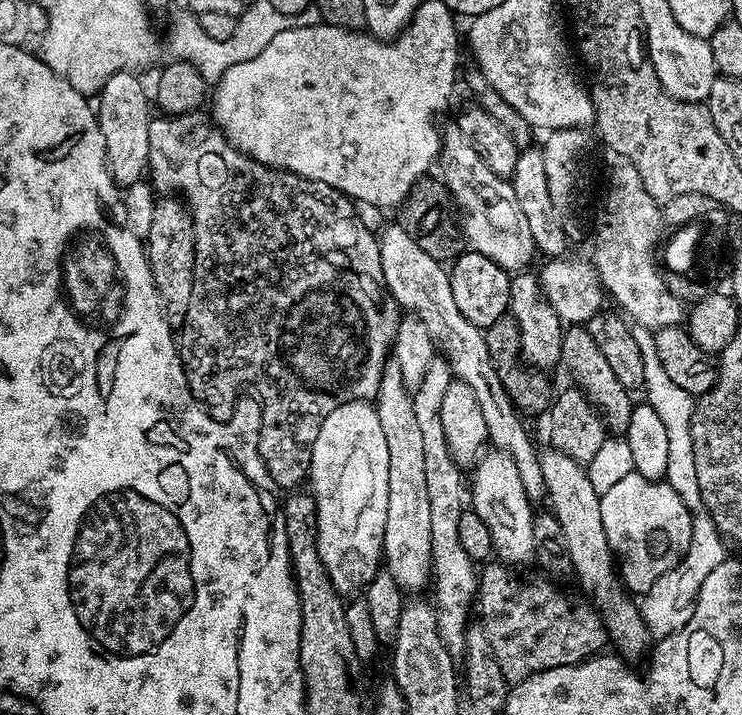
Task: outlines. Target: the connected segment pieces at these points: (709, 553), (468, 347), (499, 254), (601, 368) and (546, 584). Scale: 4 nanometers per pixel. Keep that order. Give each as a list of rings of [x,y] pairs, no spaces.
[[[641,324],[631,325],[634,334],[634,343],[638,345],[638,350],[642,354],[642,374],[644,375],[643,391],[648,392],[646,402],[658,410],[658,418],[666,422],[666,435],[670,442],[670,451],[666,458],[666,474],[664,480],[676,493],[682,502],[686,502],[686,510],[692,519],[692,529],[690,530],[690,546],[686,554],[650,590],[643,593],[638,607],[642,618],[648,627],[648,635],[652,638],[669,636],[686,622],[690,622],[690,614],[694,614],[694,606],[698,594],[702,590],[702,582],[726,559],[726,541],[714,526],[706,506],[702,502],[702,494],[698,490],[698,474],[694,470],[694,442],[692,441],[692,409],[694,407],[694,397],[682,386],[677,386],[672,379],[667,376],[666,370],[662,367],[662,362],[658,358],[658,350],[654,346],[653,329],[646,328]]]
[[[392,222],[384,233],[379,233],[378,241],[384,275],[382,283],[387,295],[401,309],[411,310],[424,323],[426,330],[430,330],[432,343],[452,367],[453,377],[466,382],[466,386],[470,386],[478,397],[478,407],[482,410],[482,419],[486,421],[491,447],[495,451],[505,452],[514,466],[518,466],[518,478],[522,478],[526,498],[533,502],[543,501],[546,493],[538,450],[532,446],[532,440],[520,422],[521,415],[512,405],[512,399],[506,394],[502,382],[498,382],[498,374],[494,374],[494,362],[490,362],[490,350],[486,350],[482,329],[462,318],[462,310],[458,310],[454,302],[449,269],[441,261],[430,258],[430,254],[426,254],[426,250],[422,250],[422,246],[418,246],[418,242],[414,242],[414,238],[410,238],[399,223]]]
[[[455,126],[443,129],[438,168],[444,171],[442,183],[448,189],[451,203],[458,209],[467,247],[478,254],[486,254],[486,258],[505,268],[509,274],[527,269],[532,255],[536,256],[538,251],[529,223],[518,206],[511,179],[494,174],[494,170],[482,162],[478,150],[462,138],[462,130]]]
[[[565,327],[560,364],[572,375],[571,383],[579,388],[587,400],[596,407],[601,420],[604,421],[605,429],[612,434],[627,433],[630,426],[630,414],[634,407],[633,393],[626,386],[622,386],[622,382],[618,382],[614,369],[606,363],[602,349],[594,343],[594,338],[590,338],[587,327]]]
[[[488,562],[479,569],[478,587],[475,603],[480,608],[478,623],[484,628],[486,638],[490,642],[490,650],[498,662],[498,670],[502,670],[509,685],[521,684],[526,678],[538,674],[542,670],[550,670],[558,666],[579,664],[585,658],[591,658],[605,651],[609,643],[608,631],[600,621],[600,613],[591,606],[576,608],[576,604],[551,579],[519,580],[509,565],[499,562]]]

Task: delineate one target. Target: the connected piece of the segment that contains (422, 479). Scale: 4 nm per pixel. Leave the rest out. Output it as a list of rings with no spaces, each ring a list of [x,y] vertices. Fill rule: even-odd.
[[[389,359],[384,363],[382,370],[382,382],[378,382],[378,390],[376,391],[376,399],[374,407],[378,414],[378,423],[382,425],[382,434],[386,438],[386,450],[390,461],[390,487],[388,499],[386,501],[386,534],[384,535],[384,554],[382,557],[383,563],[386,565],[386,570],[394,578],[394,582],[398,582],[401,590],[407,590],[409,593],[416,592],[425,583],[429,583],[432,575],[432,551],[430,550],[430,497],[426,491],[426,466],[424,464],[422,429],[418,426],[416,415],[414,415],[414,402],[412,401],[412,392],[406,386],[406,382],[402,382],[402,370],[398,370],[398,362]]]

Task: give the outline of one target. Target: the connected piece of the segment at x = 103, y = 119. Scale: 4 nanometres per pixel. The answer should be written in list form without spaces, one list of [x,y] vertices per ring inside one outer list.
[[[132,70],[114,74],[100,87],[98,93],[100,104],[96,108],[96,117],[102,130],[102,138],[106,138],[108,169],[120,186],[145,179],[148,171],[150,122],[154,118],[154,112],[150,107],[149,89],[147,92],[143,82],[136,76],[139,75]]]

